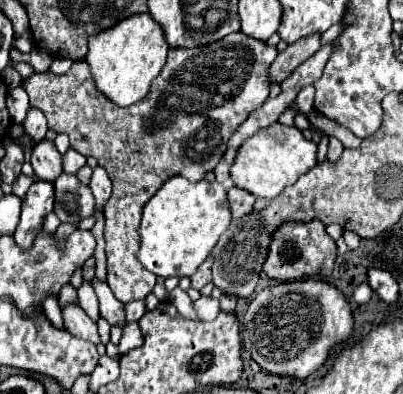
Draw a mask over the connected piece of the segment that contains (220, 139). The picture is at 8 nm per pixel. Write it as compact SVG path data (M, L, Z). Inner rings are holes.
M231 33L221 41L195 49L170 49L165 67L147 97L131 107L115 107L95 91L85 61L75 61L63 75L33 73L23 79L29 105L43 111L49 129L65 133L71 149L99 159L113 183L113 195L103 215L107 283L119 301L145 299L157 281L135 257L143 205L171 175L199 181L207 171L215 169L231 133L269 97L267 73L275 57L275 47L267 47L243 33Z

